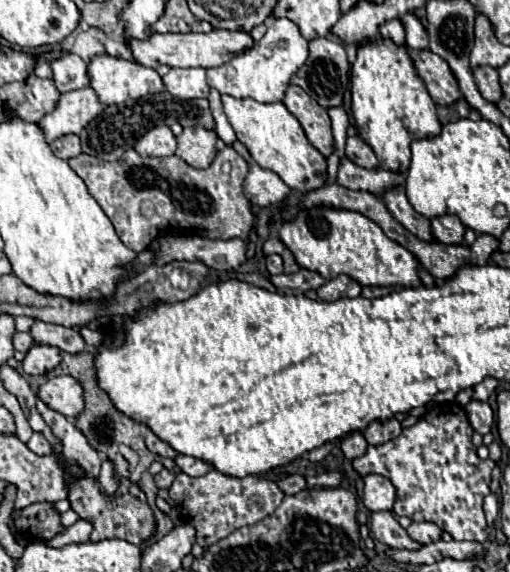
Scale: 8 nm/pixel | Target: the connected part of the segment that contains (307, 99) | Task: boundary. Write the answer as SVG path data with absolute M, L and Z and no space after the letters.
M289 84L287 88L283 104L303 126L311 146L317 148L323 154L323 158L329 158L335 146L333 146L333 134L331 134L331 118L327 110L321 108L305 90L293 84Z

